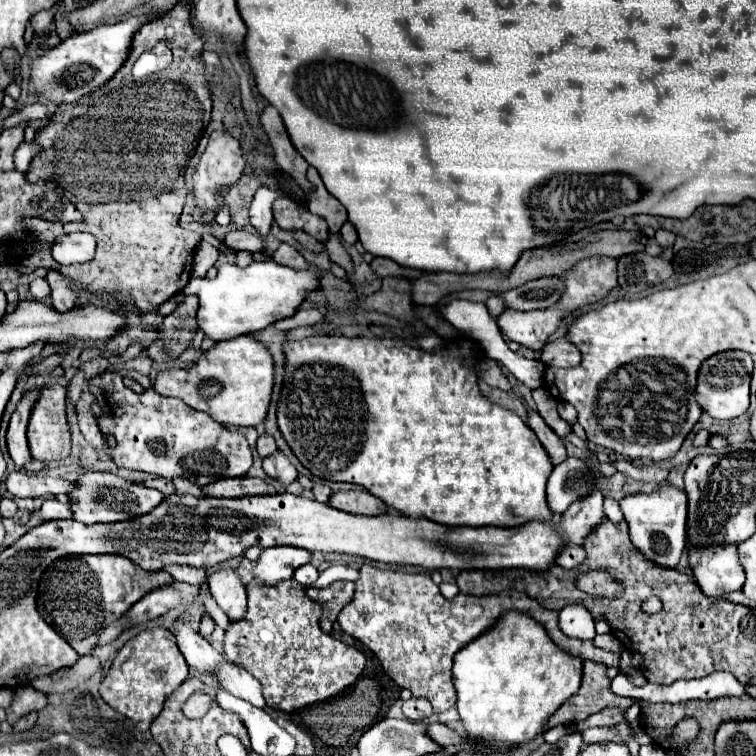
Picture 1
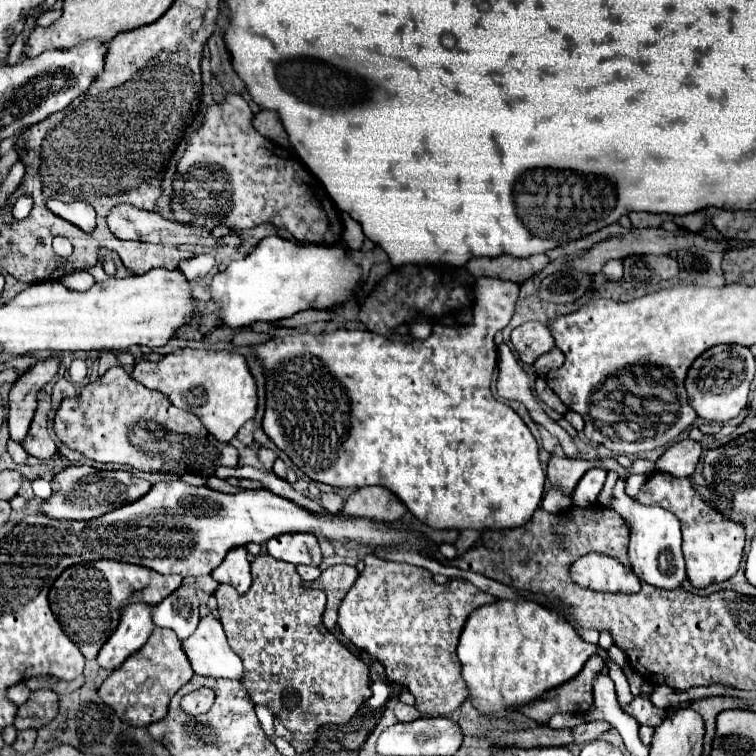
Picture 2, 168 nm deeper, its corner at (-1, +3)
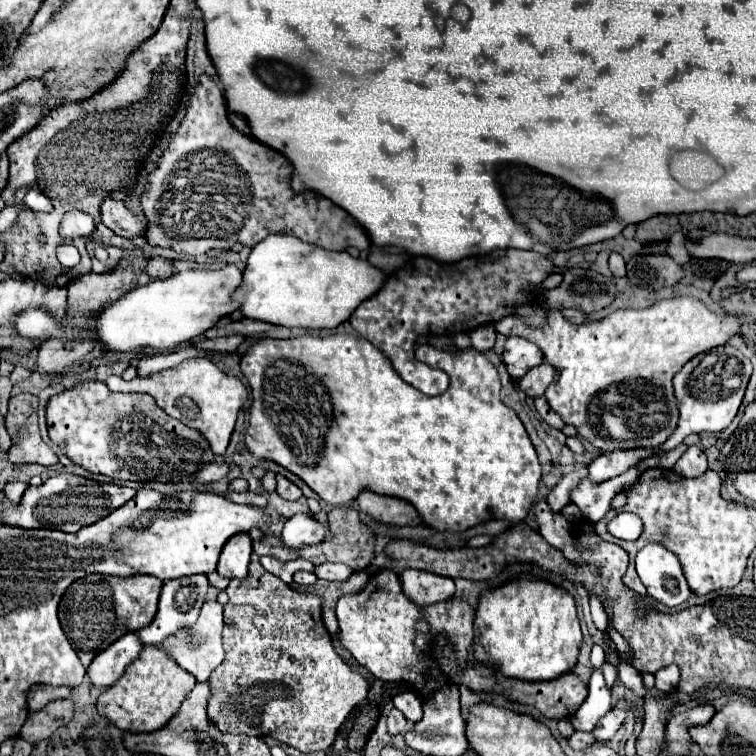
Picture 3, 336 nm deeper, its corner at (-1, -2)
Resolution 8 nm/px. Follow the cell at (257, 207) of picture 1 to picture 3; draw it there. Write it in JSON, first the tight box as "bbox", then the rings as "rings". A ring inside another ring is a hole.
{"bbox":[233,234,385,328],"rings":[[[271,234],[251,250],[243,284],[233,292],[233,300],[239,300],[241,312],[253,320],[287,328],[337,328],[383,282],[385,274],[363,258],[329,252],[294,236]]]}

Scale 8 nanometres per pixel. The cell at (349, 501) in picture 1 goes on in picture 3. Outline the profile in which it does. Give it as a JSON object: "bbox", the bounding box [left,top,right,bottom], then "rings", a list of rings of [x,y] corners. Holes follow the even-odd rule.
{"bbox":[357,492,423,526],"rings":[[[361,492],[357,496],[359,508],[369,514],[375,522],[393,524],[393,526],[419,526],[423,524],[423,518],[415,510],[413,504],[405,500],[397,500],[393,496],[379,496],[375,492]]]}

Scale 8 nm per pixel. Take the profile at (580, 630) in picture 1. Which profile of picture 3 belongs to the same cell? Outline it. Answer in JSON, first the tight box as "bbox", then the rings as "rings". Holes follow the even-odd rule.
{"bbox":[571,646,611,732],"rings":[[[593,646],[591,650],[591,668],[593,674],[589,678],[589,696],[579,706],[579,710],[571,716],[571,724],[575,730],[591,732],[597,720],[611,710],[611,690],[605,686],[603,680],[603,668],[605,654],[601,646]]]}

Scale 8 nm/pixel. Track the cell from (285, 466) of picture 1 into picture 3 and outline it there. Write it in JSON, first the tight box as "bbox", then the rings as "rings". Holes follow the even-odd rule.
{"bbox":[277,476,303,500],"rings":[[[277,476],[277,494],[283,500],[299,500],[303,496],[303,492],[293,482],[289,482],[285,476]]]}

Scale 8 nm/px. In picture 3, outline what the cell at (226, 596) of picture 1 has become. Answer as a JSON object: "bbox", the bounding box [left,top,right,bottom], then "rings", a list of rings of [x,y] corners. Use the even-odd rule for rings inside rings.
{"bbox":[217,534,251,578],"rings":[[[237,534],[237,538],[231,538],[225,544],[225,550],[221,552],[217,572],[227,578],[247,578],[247,566],[251,558],[251,536],[249,534]]]}

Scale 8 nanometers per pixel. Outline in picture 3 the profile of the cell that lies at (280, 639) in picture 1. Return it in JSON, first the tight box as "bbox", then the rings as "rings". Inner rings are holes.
{"bbox":[209,560,369,754],"rings":[[[251,560],[247,578],[231,580],[225,592],[229,594],[223,628],[225,660],[209,678],[209,720],[221,732],[241,732],[259,738],[271,736],[303,754],[327,750],[349,712],[365,700],[369,686],[367,680],[353,672],[333,650],[331,636],[321,622],[321,598],[295,592],[277,576],[269,574],[259,560]]]}

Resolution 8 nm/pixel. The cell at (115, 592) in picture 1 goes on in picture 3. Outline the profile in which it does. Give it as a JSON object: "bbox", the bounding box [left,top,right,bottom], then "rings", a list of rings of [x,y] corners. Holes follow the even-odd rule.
{"bbox":[59,574,163,666],"rings":[[[89,574],[67,588],[59,604],[59,620],[83,666],[89,666],[89,662],[101,650],[111,646],[123,634],[135,632],[153,622],[161,594],[161,584],[163,582],[153,576],[117,578],[117,576]]]}

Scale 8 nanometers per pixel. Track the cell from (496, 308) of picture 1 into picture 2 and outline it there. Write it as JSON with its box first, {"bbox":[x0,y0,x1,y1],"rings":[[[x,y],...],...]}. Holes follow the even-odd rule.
{"bbox":[255,277,545,529],"rings":[[[481,277],[477,279],[473,287],[475,295],[475,313],[473,321],[463,327],[445,327],[445,325],[433,325],[433,333],[425,341],[391,341],[383,335],[375,335],[371,331],[347,331],[337,329],[333,333],[323,335],[285,335],[283,339],[271,339],[263,345],[255,345],[255,351],[259,359],[265,365],[267,373],[267,409],[263,417],[263,429],[273,439],[273,443],[289,455],[289,459],[313,481],[321,481],[333,487],[367,487],[367,485],[381,485],[385,489],[391,489],[403,505],[425,525],[431,529],[513,529],[525,525],[529,517],[539,509],[541,497],[543,497],[543,485],[545,485],[545,473],[541,469],[539,461],[539,447],[535,437],[531,435],[529,427],[523,423],[523,419],[505,403],[499,403],[491,391],[491,377],[497,367],[497,347],[495,347],[495,333],[501,331],[513,317],[515,301],[519,295],[519,285],[511,281]]]}

